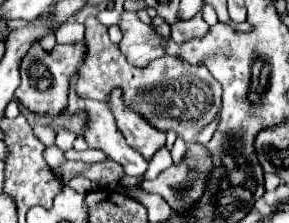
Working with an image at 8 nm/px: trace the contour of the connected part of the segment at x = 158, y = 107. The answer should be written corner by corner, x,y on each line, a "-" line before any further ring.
88,16
84,26
88,58
80,68
80,78
76,86
80,98
108,102
110,92
114,88
120,88
128,108
134,108
134,112
144,116
144,120
148,120
154,128
162,132
174,130
184,142
196,140
202,128
218,116
222,106
222,86
210,76
204,64
188,64
184,60
166,58
166,78
162,78
162,72
158,72
158,64
154,62
146,68
130,66
120,48
110,42
106,26
102,26
96,16

